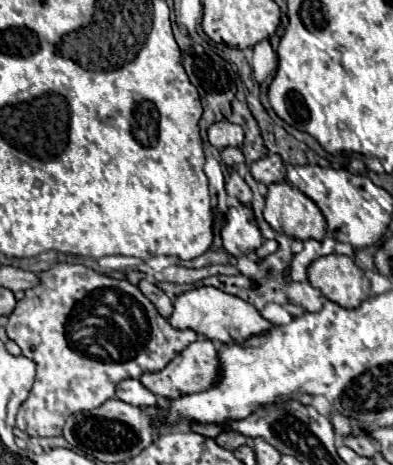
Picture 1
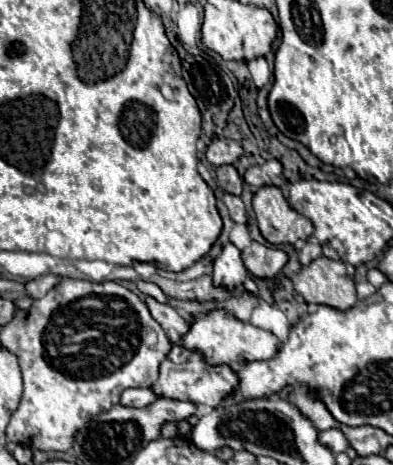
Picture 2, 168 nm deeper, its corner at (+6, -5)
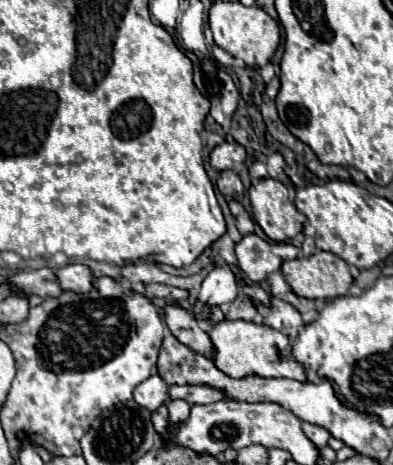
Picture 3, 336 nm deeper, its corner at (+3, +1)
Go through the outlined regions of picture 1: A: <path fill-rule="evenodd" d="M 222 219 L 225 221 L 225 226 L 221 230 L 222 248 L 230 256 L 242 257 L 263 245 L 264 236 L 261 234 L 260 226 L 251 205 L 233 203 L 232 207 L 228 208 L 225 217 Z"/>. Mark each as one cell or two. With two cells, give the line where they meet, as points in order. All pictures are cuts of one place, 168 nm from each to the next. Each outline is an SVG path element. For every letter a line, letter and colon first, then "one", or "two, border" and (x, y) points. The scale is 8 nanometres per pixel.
A: one

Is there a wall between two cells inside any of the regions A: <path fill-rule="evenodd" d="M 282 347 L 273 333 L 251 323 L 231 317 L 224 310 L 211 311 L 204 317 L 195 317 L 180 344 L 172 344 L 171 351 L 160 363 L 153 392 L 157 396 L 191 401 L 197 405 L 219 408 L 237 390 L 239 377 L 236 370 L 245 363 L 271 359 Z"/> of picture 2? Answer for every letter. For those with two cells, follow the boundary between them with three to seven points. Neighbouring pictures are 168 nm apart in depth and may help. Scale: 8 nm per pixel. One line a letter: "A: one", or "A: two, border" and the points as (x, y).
A: two, border (180, 344), (194, 350), (210, 364), (227, 364), (235, 370)

